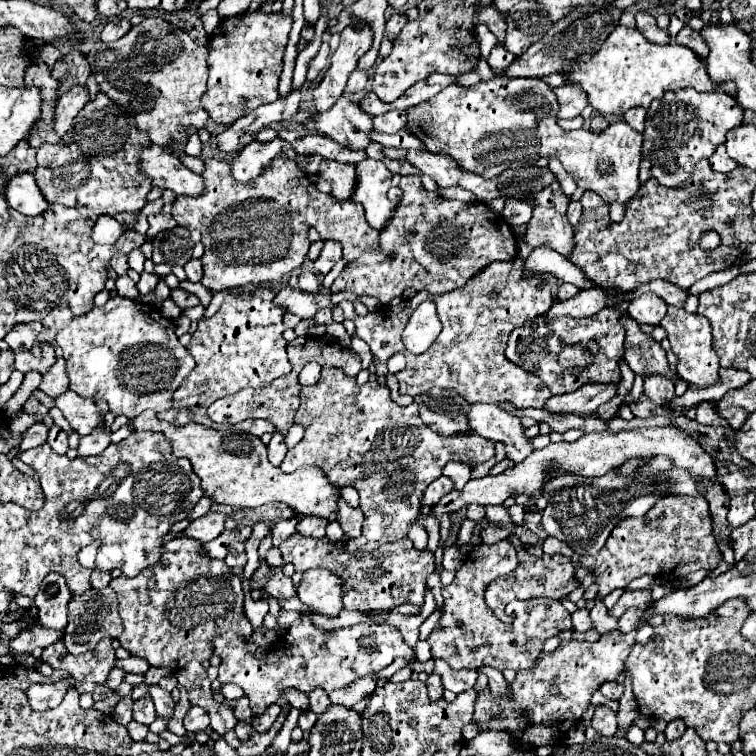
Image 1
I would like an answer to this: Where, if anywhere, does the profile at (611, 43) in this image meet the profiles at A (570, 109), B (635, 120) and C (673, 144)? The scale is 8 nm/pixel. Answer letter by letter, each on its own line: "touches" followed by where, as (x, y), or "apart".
A: touches (581, 89)
B: touches (633, 107)
C: touches (691, 88)

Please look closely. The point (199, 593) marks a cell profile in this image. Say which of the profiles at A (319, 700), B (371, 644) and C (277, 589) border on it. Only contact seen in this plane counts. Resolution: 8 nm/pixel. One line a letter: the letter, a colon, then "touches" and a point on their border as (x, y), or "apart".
A: apart
B: touches (224, 634)
C: apart

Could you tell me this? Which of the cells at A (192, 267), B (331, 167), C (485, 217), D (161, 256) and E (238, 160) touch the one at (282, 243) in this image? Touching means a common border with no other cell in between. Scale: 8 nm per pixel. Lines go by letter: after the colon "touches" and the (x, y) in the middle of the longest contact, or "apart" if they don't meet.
A: touches (202, 269)
B: touches (337, 199)
C: touches (366, 250)
D: touches (184, 227)
E: touches (252, 180)

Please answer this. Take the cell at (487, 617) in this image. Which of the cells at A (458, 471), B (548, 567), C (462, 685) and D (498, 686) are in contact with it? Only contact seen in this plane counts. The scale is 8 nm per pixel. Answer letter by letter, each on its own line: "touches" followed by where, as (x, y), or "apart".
A: apart
B: touches (502, 575)
C: touches (455, 668)
D: touches (490, 666)

